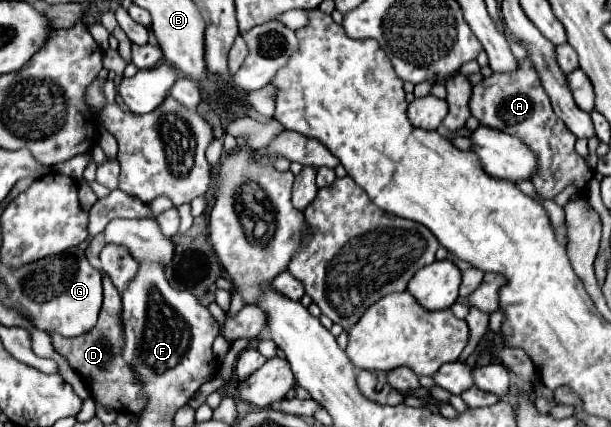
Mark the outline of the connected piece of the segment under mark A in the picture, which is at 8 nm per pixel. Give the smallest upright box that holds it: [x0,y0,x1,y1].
[469,55,593,199]

